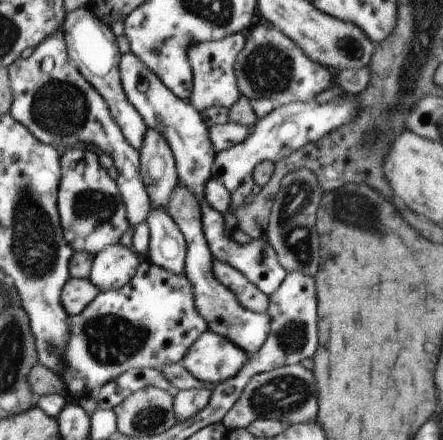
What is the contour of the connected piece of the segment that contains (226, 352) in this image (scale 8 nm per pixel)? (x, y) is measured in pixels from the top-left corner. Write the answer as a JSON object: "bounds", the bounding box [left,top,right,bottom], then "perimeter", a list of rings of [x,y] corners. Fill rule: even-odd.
{"bounds":[182,330,250,386],"perimeter":[[[206,330],[188,348],[182,366],[186,366],[188,374],[192,374],[196,380],[216,386],[236,378],[236,374],[244,370],[246,362],[250,362],[248,352],[222,334]]]}

